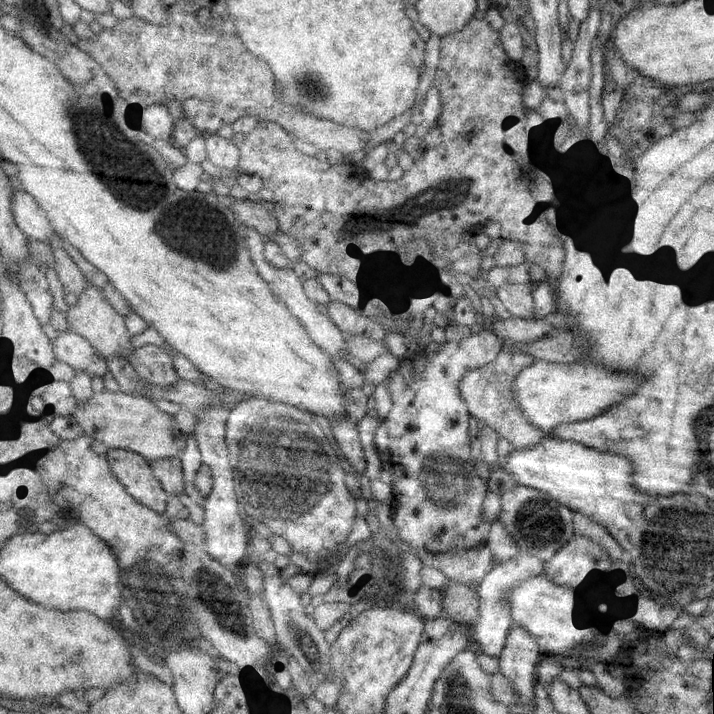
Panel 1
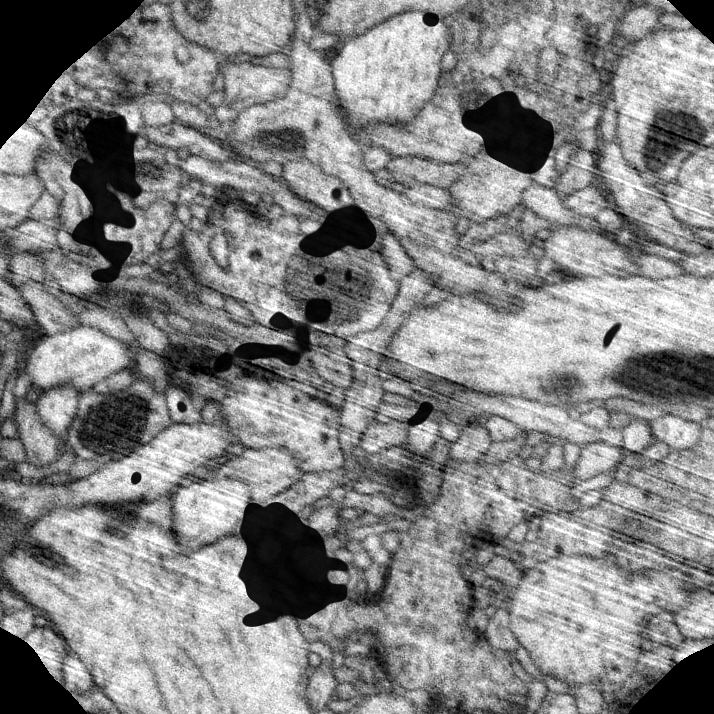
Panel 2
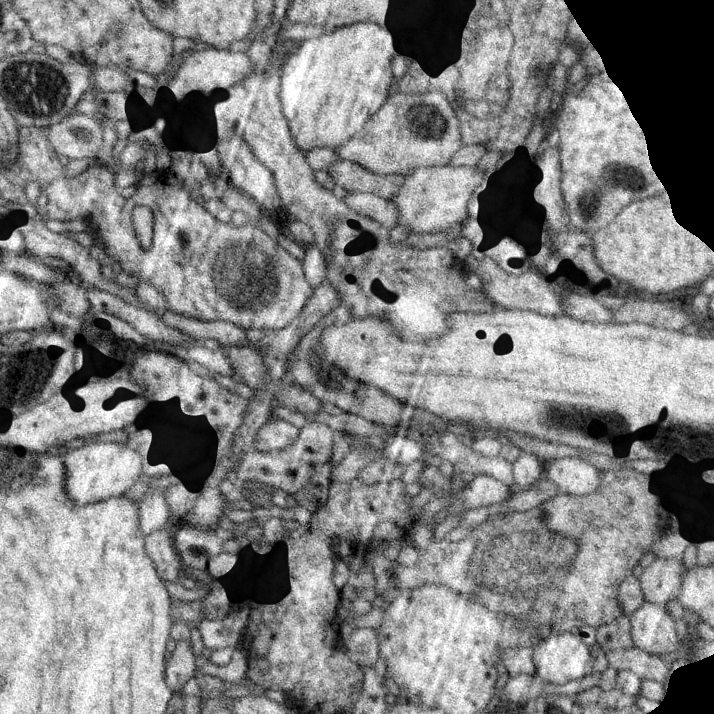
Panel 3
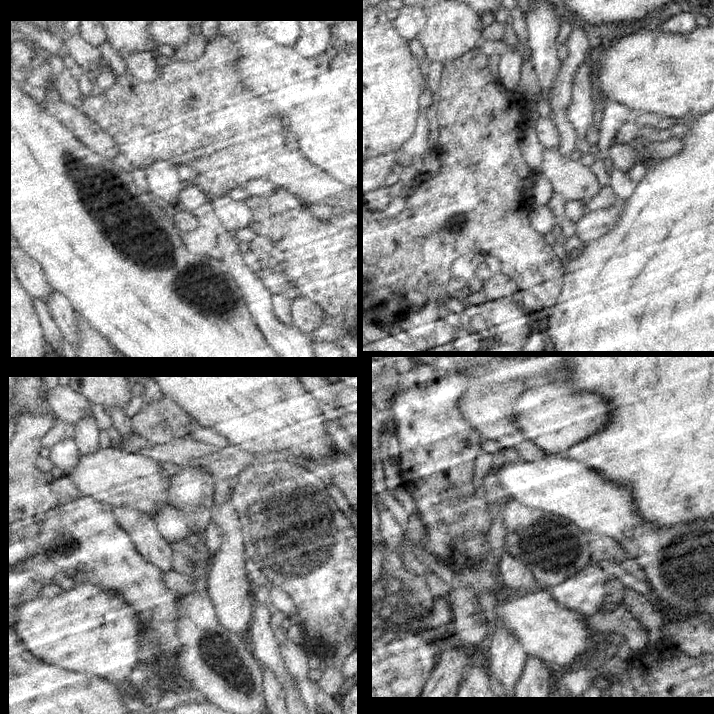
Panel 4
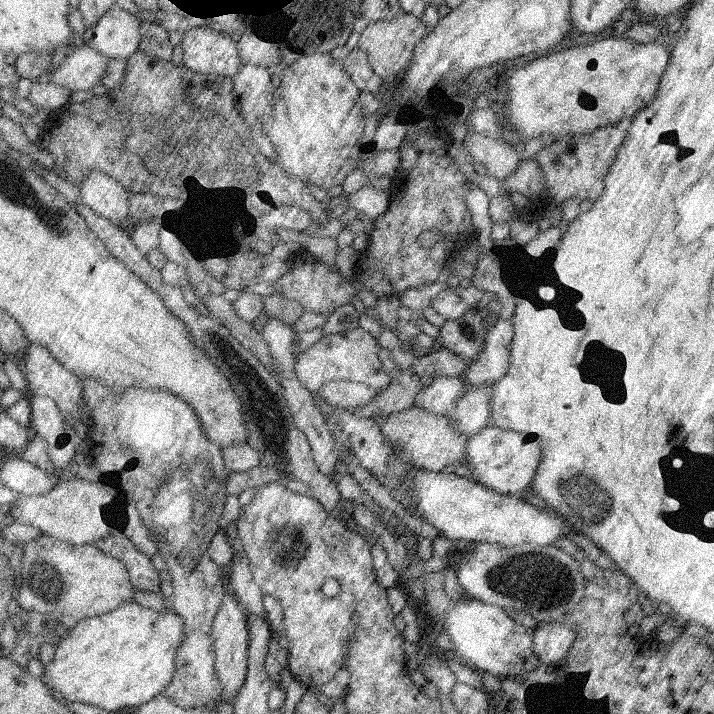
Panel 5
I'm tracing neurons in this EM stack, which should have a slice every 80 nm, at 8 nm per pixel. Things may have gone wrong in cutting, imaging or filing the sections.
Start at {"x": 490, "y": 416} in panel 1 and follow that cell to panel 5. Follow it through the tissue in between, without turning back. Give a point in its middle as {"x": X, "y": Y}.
{"x": 430, "y": 441}

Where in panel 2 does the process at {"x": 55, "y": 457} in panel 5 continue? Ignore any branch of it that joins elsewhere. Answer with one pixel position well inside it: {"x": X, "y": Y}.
{"x": 544, "y": 203}

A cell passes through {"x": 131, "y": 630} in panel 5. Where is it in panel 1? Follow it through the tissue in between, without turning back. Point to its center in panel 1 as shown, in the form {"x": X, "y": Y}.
{"x": 73, "y": 570}

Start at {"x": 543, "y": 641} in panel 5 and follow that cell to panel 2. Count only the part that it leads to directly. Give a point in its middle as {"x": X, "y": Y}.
{"x": 57, "y": 407}

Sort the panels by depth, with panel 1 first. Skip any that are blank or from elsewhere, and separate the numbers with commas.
1, 4, 2, 3, 5

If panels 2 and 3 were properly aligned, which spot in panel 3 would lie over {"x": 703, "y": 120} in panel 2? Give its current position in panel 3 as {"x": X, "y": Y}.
{"x": 641, "y": 172}

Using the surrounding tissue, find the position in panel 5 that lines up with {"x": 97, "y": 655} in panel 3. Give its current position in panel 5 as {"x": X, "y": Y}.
{"x": 612, "y": 298}

